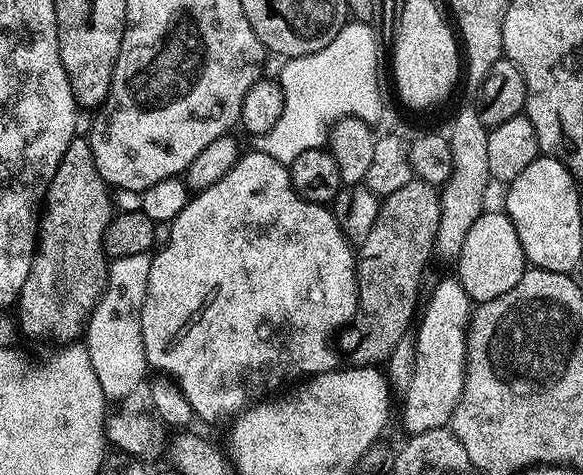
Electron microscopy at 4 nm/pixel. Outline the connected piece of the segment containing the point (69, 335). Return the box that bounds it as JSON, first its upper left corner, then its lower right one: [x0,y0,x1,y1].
[16,138,116,345]

